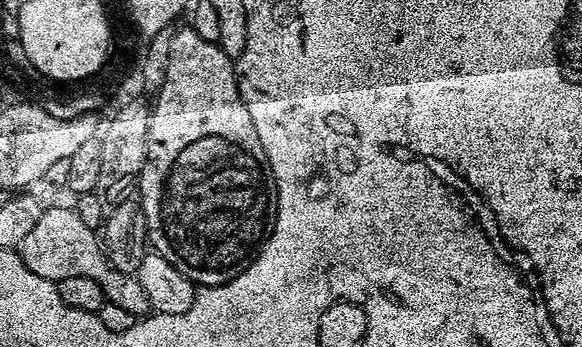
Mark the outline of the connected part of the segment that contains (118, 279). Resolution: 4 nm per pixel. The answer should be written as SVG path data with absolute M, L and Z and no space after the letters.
M71 206L51 207L42 213L38 225L26 236L26 241L18 249L18 254L24 260L24 264L38 277L46 277L53 281L59 281L66 277L94 277L98 285L102 285L104 298L109 303L134 313L137 317L149 314L146 289L137 281L135 274L124 275L112 266L102 246L101 240L96 240L97 232L78 217L78 213Z

